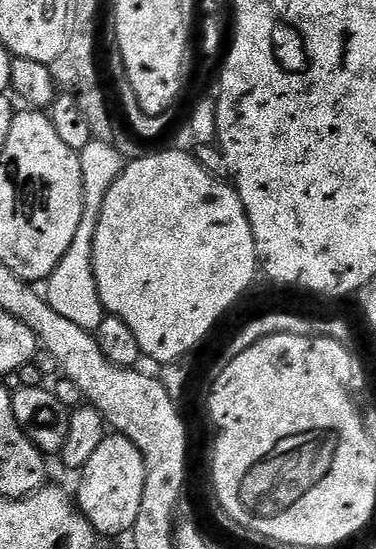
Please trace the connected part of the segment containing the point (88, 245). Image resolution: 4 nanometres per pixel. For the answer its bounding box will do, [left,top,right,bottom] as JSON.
[44,138,124,333]

